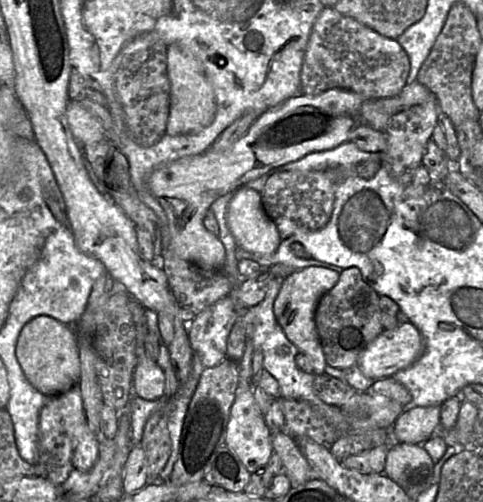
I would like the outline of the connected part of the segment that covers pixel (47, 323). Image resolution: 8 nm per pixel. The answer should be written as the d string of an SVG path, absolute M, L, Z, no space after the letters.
M37 316L22 328L16 345L16 357L30 384L48 397L58 396L76 385L81 360L74 325L49 316Z

